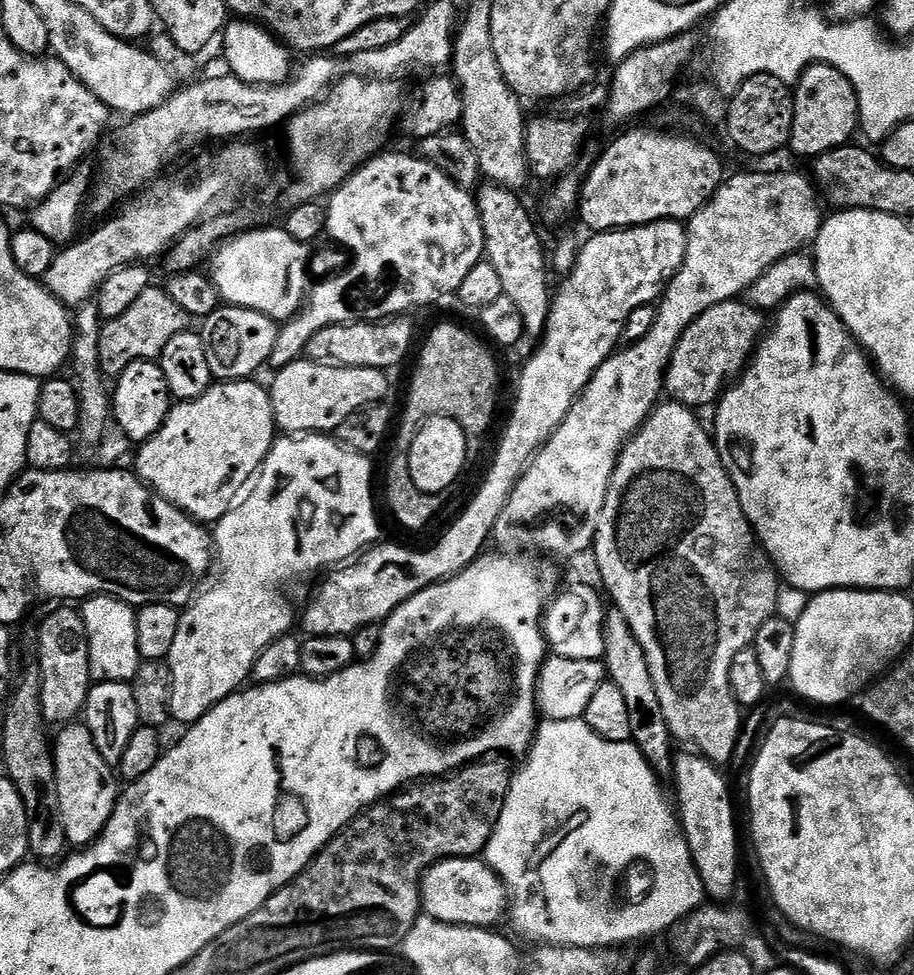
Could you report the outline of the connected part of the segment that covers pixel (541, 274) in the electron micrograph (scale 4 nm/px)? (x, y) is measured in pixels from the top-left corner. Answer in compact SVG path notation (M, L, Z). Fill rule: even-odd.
M491 182L483 185L476 196L476 205L484 227L484 254L486 263L494 266L502 282L504 296L510 299L522 316L525 337L539 338L544 335L548 315L552 309L553 289L548 289L550 260L544 256L544 244L536 233L536 224L530 213L524 209L515 191L502 188Z

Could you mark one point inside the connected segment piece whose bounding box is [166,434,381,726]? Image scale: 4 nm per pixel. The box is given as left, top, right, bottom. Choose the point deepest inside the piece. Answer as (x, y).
(311, 507)

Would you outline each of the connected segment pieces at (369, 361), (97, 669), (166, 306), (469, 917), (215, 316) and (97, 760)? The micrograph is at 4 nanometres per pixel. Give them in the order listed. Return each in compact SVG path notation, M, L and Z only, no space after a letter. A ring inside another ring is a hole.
M393 318L383 322L362 324L331 324L314 338L310 338L306 349L307 359L319 364L343 364L345 368L383 368L392 370L404 360L412 348L412 324L408 318Z
M89 596L80 608L86 622L90 642L90 670L93 681L119 680L131 682L142 663L138 650L137 609L113 596Z
M153 286L134 301L134 306L119 318L103 321L101 330L101 370L105 377L115 378L135 360L159 361L162 350L170 343L170 338L189 331L190 318L174 298L163 287Z
M483 859L439 860L420 882L420 907L423 915L438 922L495 929L509 911L510 897L500 875Z
M218 306L210 315L203 317L202 324L204 324L202 335L206 346L206 362L210 362L210 370L217 381L247 380L255 377L257 375L255 372L263 364L267 365L271 361L278 324L269 316L264 316L261 312L255 312L249 308Z
M73 722L67 726L61 727L57 732L60 733L58 733L57 736L55 733L54 736L54 751L52 754L52 760L54 763L56 763L56 785L58 786L58 806L60 807L60 813L62 814L62 826L66 830L66 838L68 839L69 845L71 845L73 849L83 850L87 848L88 845L94 843L95 840L97 840L99 836L101 836L102 833L106 830L108 823L114 814L114 810L116 809L116 803L120 800L120 793L122 788L121 785L116 785L118 776L114 771L113 765L107 764L102 758L102 754L98 754L98 746L94 746L94 738L90 734L90 730L88 729L87 724L83 722Z

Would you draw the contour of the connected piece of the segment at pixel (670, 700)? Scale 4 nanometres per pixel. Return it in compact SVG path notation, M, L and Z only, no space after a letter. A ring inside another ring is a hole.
M675 402L661 403L653 408L648 421L641 426L640 431L629 440L616 463L612 481L606 494L606 502L602 506L602 514L598 518L596 531L596 568L604 579L603 591L608 591L607 599L613 600L615 611L620 612L630 622L630 630L634 630L634 638L642 646L646 654L646 662L650 666L650 678L654 678L654 690L658 690L658 702L662 702L662 714L666 714L666 726L670 726L673 741L689 740L691 747L699 755L705 756L711 764L725 766L732 760L736 752L736 743L740 740L740 703L734 698L730 686L730 666L738 655L738 650L753 647L758 626L766 622L771 616L776 615L778 590L782 583L776 571L776 565L764 551L763 544L756 539L756 532L742 510L742 502L738 498L738 490L722 462L720 452L716 448L716 441L706 429L700 425L700 420L695 411L684 404Z

